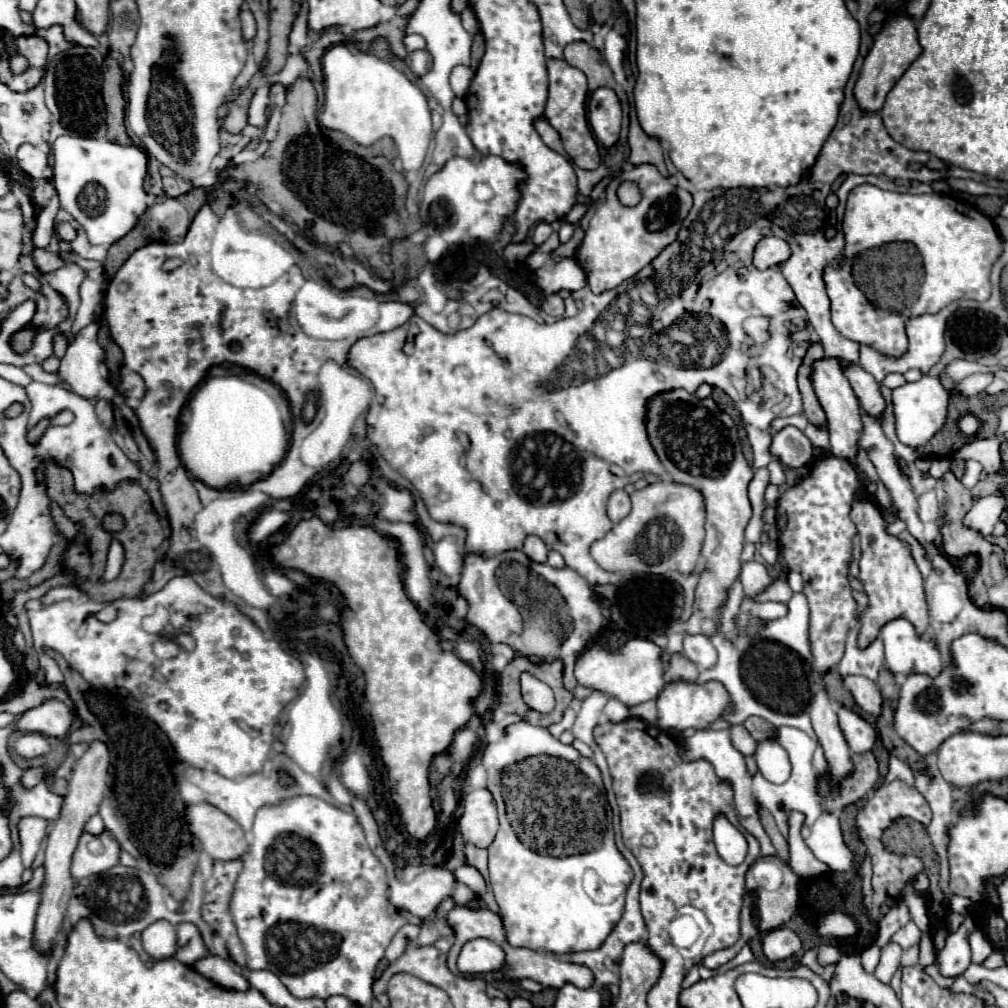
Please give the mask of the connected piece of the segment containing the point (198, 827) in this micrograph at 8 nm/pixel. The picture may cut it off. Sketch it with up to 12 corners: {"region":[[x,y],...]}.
{"region":[[214,805],[186,809],[214,861],[248,853],[244,829]]}

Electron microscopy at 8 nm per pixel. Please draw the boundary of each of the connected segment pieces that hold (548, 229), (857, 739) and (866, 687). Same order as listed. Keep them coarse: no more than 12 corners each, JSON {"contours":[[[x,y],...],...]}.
{"contours":[[[540,221],[532,243],[542,245],[552,235],[552,225]],[[840,705],[842,733],[852,753],[874,747],[876,731],[864,717]],[[844,677],[856,705],[880,715],[880,687],[868,677]]]}

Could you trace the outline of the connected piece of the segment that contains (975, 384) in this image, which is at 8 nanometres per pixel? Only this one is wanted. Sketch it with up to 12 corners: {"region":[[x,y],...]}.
{"region":[[994,373],[962,379],[954,391],[972,397],[984,391]]}

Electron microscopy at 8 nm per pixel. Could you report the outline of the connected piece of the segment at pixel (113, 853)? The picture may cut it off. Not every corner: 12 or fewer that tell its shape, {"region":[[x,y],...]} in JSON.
{"region":[[110,829],[82,833],[70,873],[82,879],[120,863],[120,841]]}

